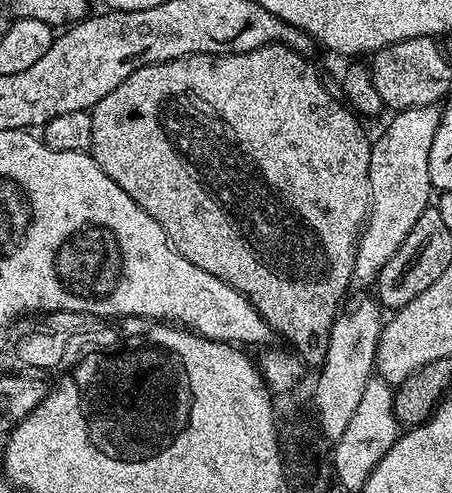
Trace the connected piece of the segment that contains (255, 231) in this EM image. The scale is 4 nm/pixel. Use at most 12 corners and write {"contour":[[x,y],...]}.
{"contour":[[283,43],[136,69],[89,154],[311,368],[371,136]]}

